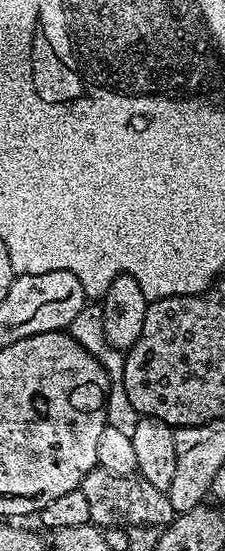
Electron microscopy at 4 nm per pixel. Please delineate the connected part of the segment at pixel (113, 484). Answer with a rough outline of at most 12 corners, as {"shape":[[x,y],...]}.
{"shape":[[96,468],[81,489],[90,523],[159,526],[177,515],[166,490]]}

